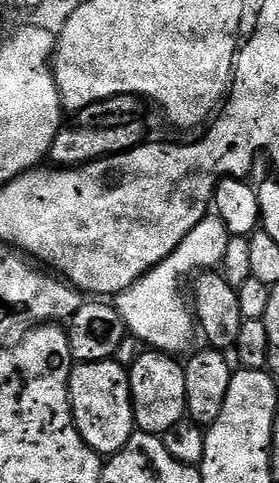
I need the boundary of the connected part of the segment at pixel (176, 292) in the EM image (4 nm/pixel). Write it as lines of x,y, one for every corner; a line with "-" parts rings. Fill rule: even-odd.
216,216
209,217
199,217
194,223
192,232
188,232
188,236
184,236
184,240
180,240
180,244
166,259
152,267
140,280
136,280
136,284
132,284
128,289
122,290
116,295
116,305
127,331
133,337
135,334
140,341
147,342
150,345
147,347
163,354
181,355
181,350
189,351
191,349
190,341
193,340
194,334
196,338
196,319
187,295
186,298
182,295
182,278
188,277
189,274
194,276
199,272
210,272
221,267
224,252
228,252
228,244
232,235
228,232
224,220
220,220

